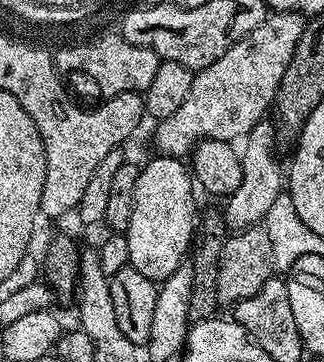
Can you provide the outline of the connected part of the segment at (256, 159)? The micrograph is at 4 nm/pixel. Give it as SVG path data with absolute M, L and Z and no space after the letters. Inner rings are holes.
M264 121L249 132L241 143L241 158L243 160L243 176L241 185L232 195L226 196L225 205L222 204L223 222L232 232L244 231L247 227L258 227L263 218L269 213L269 205L277 201L285 183L285 175L279 172L279 159L275 156L277 140L275 128L270 122Z

